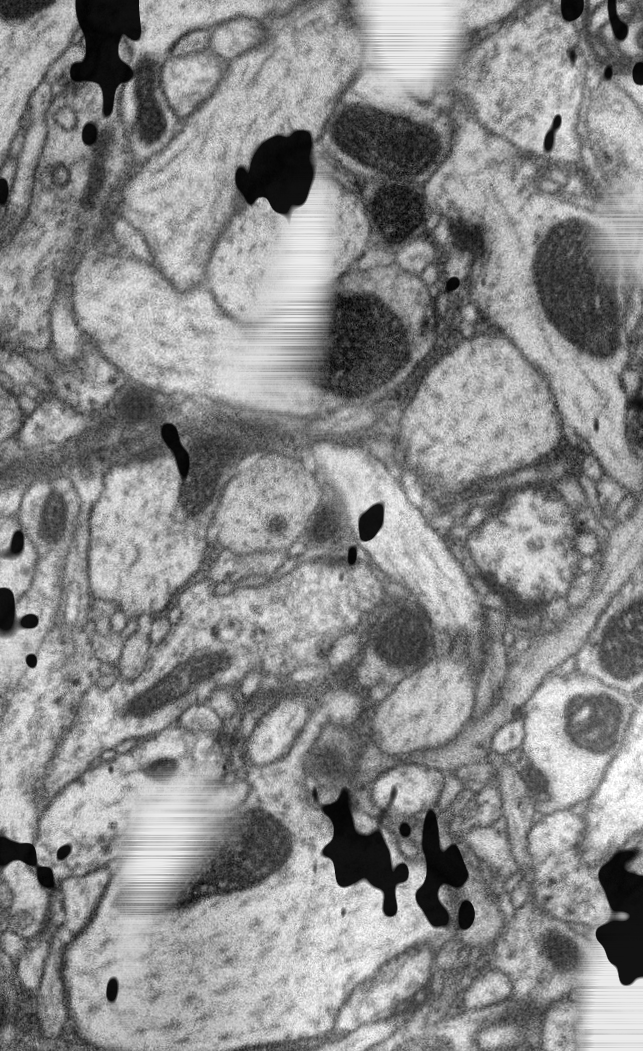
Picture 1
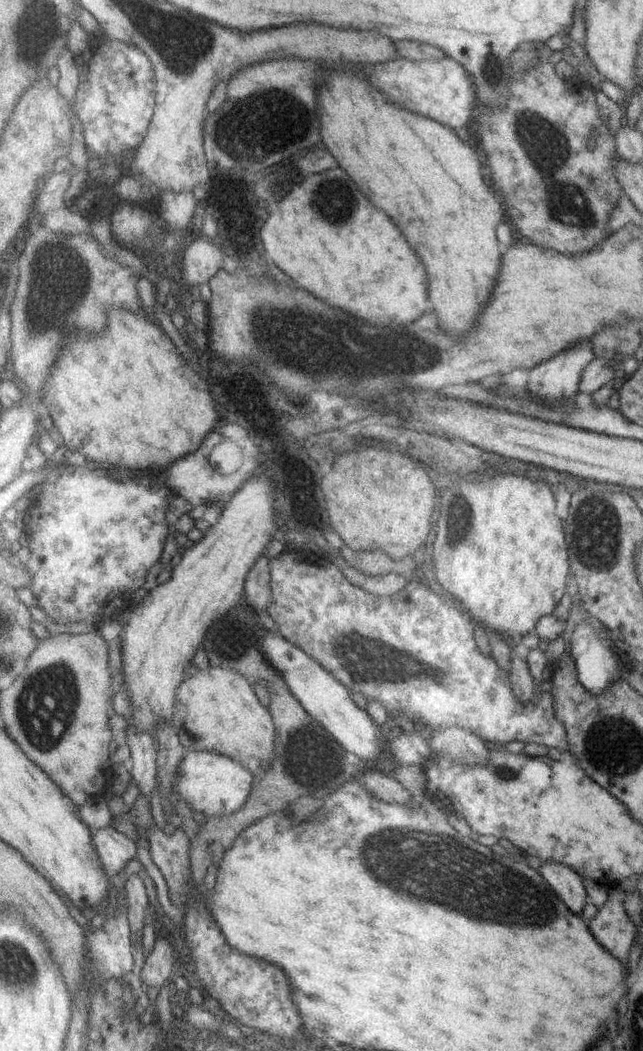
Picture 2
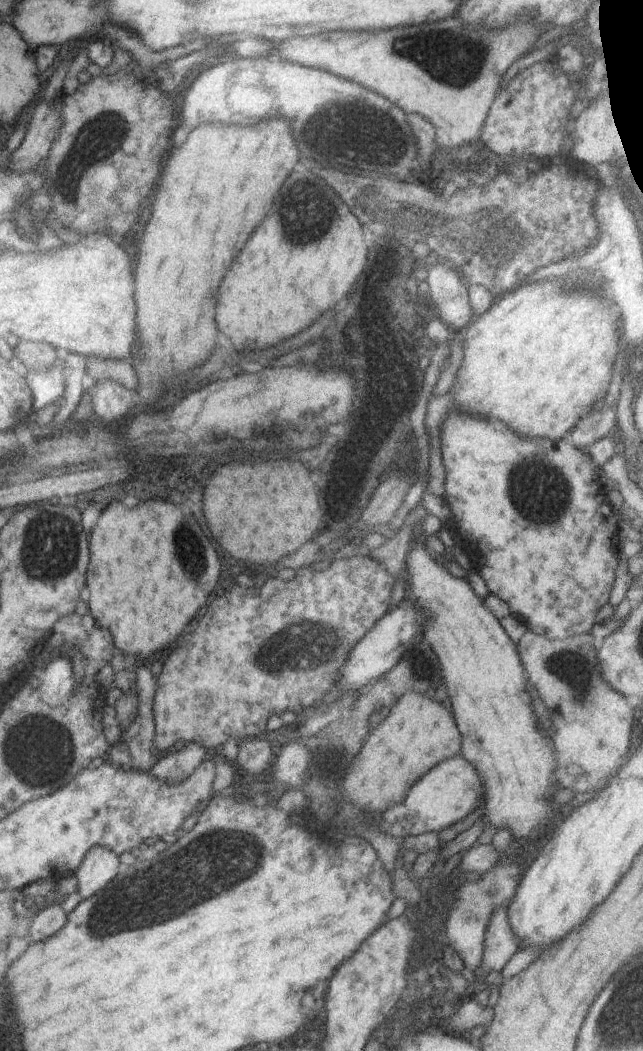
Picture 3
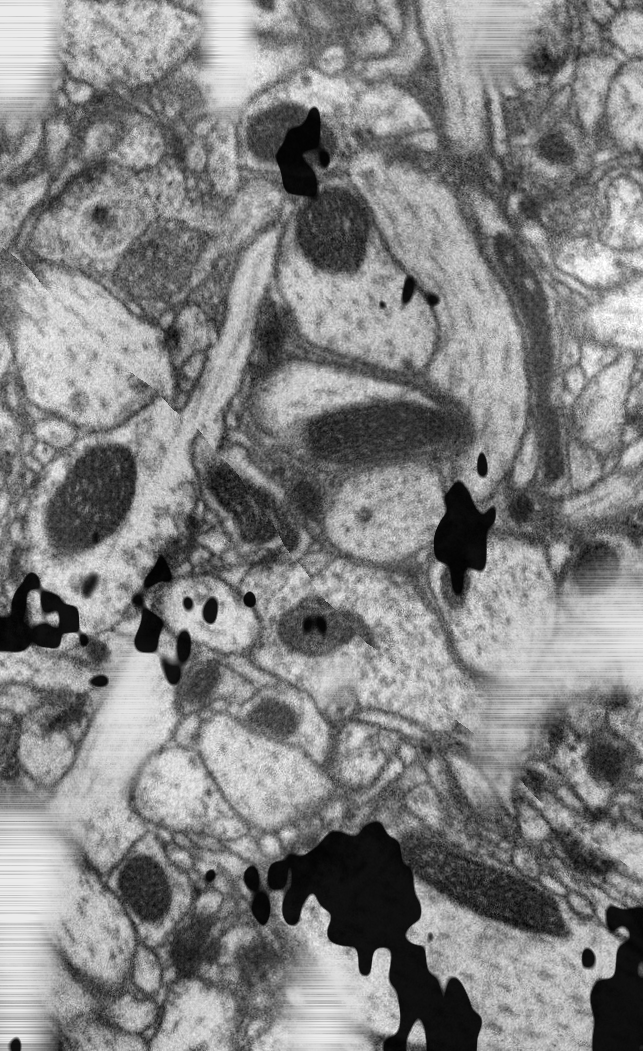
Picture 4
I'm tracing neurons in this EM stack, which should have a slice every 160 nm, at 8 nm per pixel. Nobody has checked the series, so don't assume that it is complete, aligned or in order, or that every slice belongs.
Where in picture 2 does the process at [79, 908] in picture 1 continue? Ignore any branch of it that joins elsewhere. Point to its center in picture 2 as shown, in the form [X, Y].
[566, 884]

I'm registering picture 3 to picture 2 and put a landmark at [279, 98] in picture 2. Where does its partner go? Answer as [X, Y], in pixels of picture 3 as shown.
[356, 110]

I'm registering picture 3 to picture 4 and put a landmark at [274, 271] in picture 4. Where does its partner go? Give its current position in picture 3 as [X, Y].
[367, 258]

